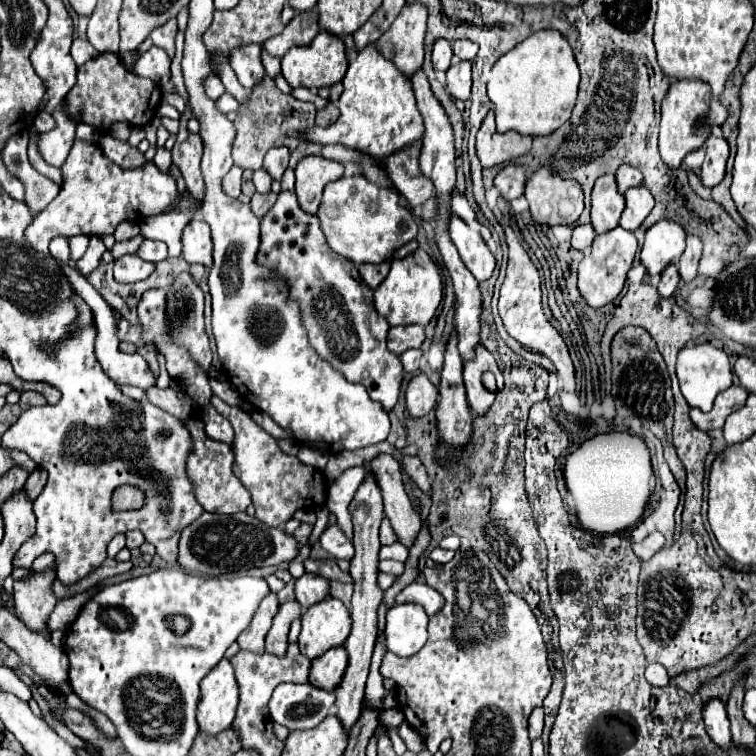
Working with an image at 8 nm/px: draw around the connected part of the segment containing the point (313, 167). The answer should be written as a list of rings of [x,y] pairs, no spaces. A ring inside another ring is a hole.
[[[311,155],[297,163],[295,177],[297,177],[295,193],[297,193],[299,205],[307,213],[317,213],[325,185],[329,181],[343,177],[343,165],[319,155]]]

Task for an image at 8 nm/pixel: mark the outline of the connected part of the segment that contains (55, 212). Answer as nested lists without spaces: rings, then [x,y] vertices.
[[[75,141],[73,149],[65,161],[65,165],[61,167],[63,173],[63,187],[59,191],[59,195],[47,205],[45,211],[41,211],[39,215],[35,215],[33,223],[27,227],[27,241],[31,241],[33,249],[39,253],[49,253],[49,241],[55,235],[65,235],[65,237],[73,237],[73,235],[113,235],[115,227],[121,221],[137,221],[137,213],[141,217],[151,217],[151,215],[159,215],[163,213],[177,197],[177,187],[173,177],[159,173],[157,167],[149,161],[139,169],[121,169],[119,165],[115,165],[113,161],[109,161],[101,147],[93,141]]]

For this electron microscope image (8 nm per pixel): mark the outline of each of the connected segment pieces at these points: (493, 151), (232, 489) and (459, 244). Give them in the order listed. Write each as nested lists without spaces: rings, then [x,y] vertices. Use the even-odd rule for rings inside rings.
[[[489,111],[477,131],[477,155],[483,167],[495,167],[525,155],[531,149],[531,137],[519,133],[499,135],[495,131],[495,113]]]
[[[189,417],[185,421],[185,425],[193,439],[193,451],[187,461],[187,473],[193,481],[195,495],[197,495],[197,501],[201,503],[201,507],[209,513],[219,513],[219,515],[235,515],[239,511],[245,511],[251,505],[251,495],[243,487],[243,483],[235,477],[235,473],[231,471],[233,453],[231,453],[229,445],[209,439],[203,431],[203,421],[199,417]]]
[[[451,213],[449,219],[449,237],[451,243],[457,247],[467,269],[473,273],[473,277],[479,283],[487,281],[495,269],[495,257],[485,245],[483,237],[477,231],[469,229],[469,225],[463,219],[459,219],[455,213]]]

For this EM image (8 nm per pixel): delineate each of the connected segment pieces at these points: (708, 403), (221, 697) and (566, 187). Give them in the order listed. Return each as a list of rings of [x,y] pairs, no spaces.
[[[687,345],[679,351],[679,357],[677,357],[677,379],[689,407],[697,407],[703,413],[707,413],[713,407],[717,393],[729,389],[733,381],[729,357],[725,355],[725,351],[713,345]]]
[[[229,659],[219,661],[215,669],[201,681],[201,697],[197,703],[199,729],[205,733],[221,733],[235,719],[239,687]]]
[[[549,169],[535,171],[525,187],[531,215],[541,225],[575,225],[583,213],[583,191],[577,181],[561,179]]]

